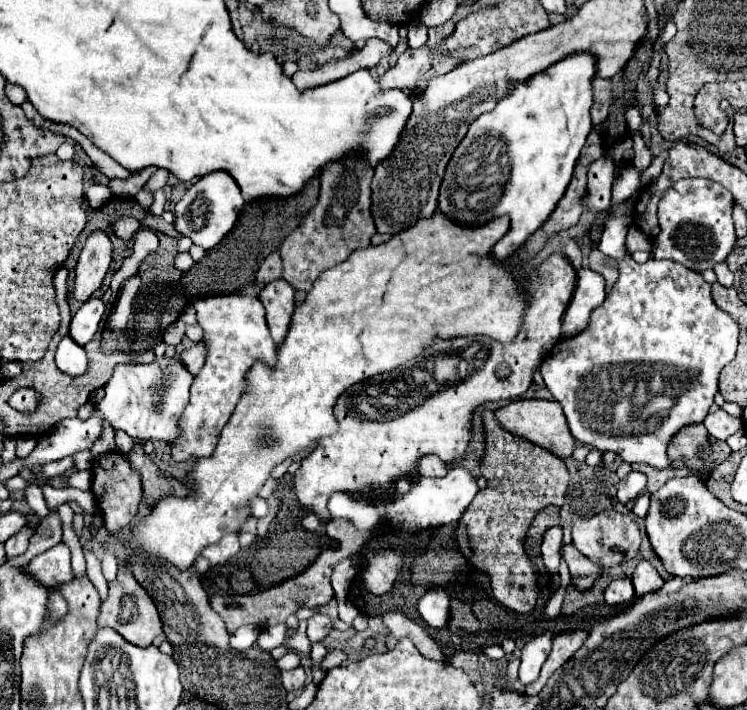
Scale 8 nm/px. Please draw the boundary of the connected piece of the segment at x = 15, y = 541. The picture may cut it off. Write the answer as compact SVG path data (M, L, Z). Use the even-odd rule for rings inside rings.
M26 528L26 530L20 530L14 538L10 538L4 546L6 546L6 554L10 558L16 558L16 556L22 556L28 548L28 540L30 536L34 534L34 528Z

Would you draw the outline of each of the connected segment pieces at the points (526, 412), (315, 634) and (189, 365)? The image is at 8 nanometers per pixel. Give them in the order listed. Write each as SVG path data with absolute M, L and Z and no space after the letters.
M516 400L516 402L510 402L508 406L498 408L496 414L498 414L498 422L502 422L506 430L514 430L514 434L518 434L520 438L526 438L546 448L558 458L570 458L576 448L576 440L570 434L562 406L554 400Z
M322 612L314 614L308 620L308 638L310 638L310 642L318 642L318 640L326 638L330 630L332 630L332 620Z
M194 344L190 348L184 348L180 352L180 362L186 370L190 370L190 374L198 374L198 370L202 368L202 358L206 358L206 348L200 344Z

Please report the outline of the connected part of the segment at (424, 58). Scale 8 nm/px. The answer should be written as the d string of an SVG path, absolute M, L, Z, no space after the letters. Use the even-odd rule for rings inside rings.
M422 46L422 48L408 48L398 62L380 76L380 84L382 88L400 88L406 92L410 92L412 86L416 86L420 82L420 78L432 68L432 50L430 46Z

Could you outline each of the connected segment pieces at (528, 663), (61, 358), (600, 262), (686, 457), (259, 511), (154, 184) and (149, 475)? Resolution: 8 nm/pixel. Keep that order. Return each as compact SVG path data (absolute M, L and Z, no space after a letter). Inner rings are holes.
M540 634L536 638L532 638L530 642L526 642L522 656L520 656L520 670L518 670L518 680L528 686L530 682L534 682L540 674L542 664L546 662L548 654L550 654L550 646L552 646L552 634Z
M64 336L56 350L56 366L68 376L82 376L88 368L86 350L78 346L70 336Z
M592 248L590 258L588 258L588 266L606 280L606 294L608 294L610 288L614 286L614 282L618 280L618 262L604 256L598 248Z
M688 424L668 442L668 456L672 462L684 460L688 468L704 470L706 474L722 464L730 454L730 446L722 440L710 438L708 432L704 440L704 424Z
M252 498L250 502L252 502L252 506L248 506L250 516L260 518L260 516L266 516L266 514L268 514L268 504L266 504L266 500L262 500L262 498Z
M156 170L156 172L150 176L150 180L146 182L144 188L148 188L148 190L154 194L158 188L164 188L166 180L168 180L168 174L166 174L164 170Z
M136 442L132 452L128 454L128 460L132 464L132 468L140 474L142 478L142 490L144 490L144 498L148 506L154 506L156 502L160 502L166 494L172 496L188 496L190 488L180 484L176 478L166 476L152 460L148 454L144 454L142 444Z

